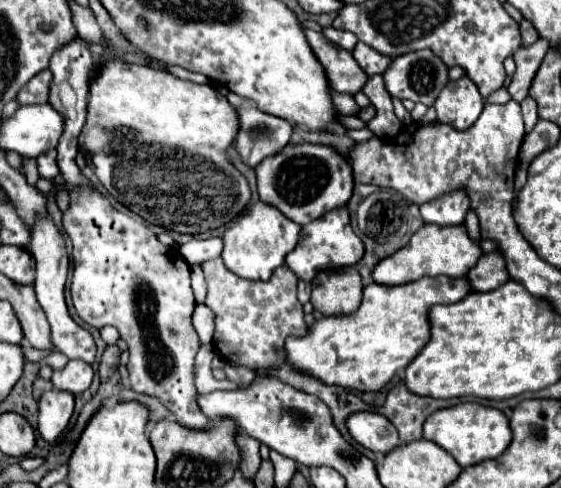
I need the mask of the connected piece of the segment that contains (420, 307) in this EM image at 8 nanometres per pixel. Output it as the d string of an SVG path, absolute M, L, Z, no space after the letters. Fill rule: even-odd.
M434 276L434 278L420 278L408 284L400 286L386 286L370 282L364 286L364 298L356 312L348 316L324 316L322 320L316 320L310 332L302 338L288 338L286 340L286 354L288 362L302 372L310 372L316 378L320 378L326 384L338 384L342 388L350 390L380 390L384 388L390 378L396 374L396 370L406 368L418 352L424 348L424 344L430 340L430 320L428 312L436 304L452 304L472 294L470 284L466 278L450 278L450 276Z

